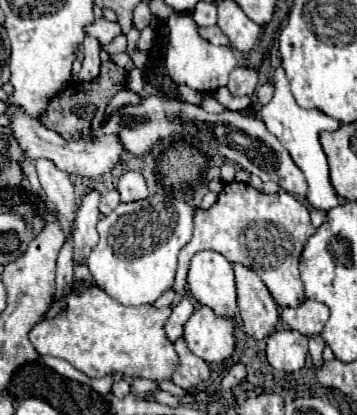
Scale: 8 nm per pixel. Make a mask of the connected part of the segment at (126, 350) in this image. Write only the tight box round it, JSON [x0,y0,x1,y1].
[29,286,179,380]

